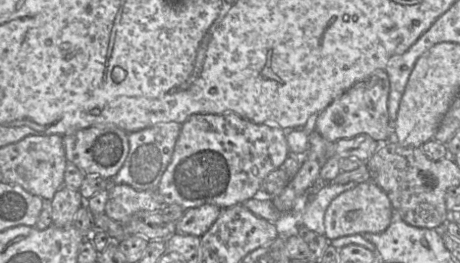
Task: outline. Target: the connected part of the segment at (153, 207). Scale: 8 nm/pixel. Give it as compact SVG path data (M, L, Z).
M126 184L112 185L104 214L121 223L127 223L138 211L157 211L163 205L157 190L138 191Z

